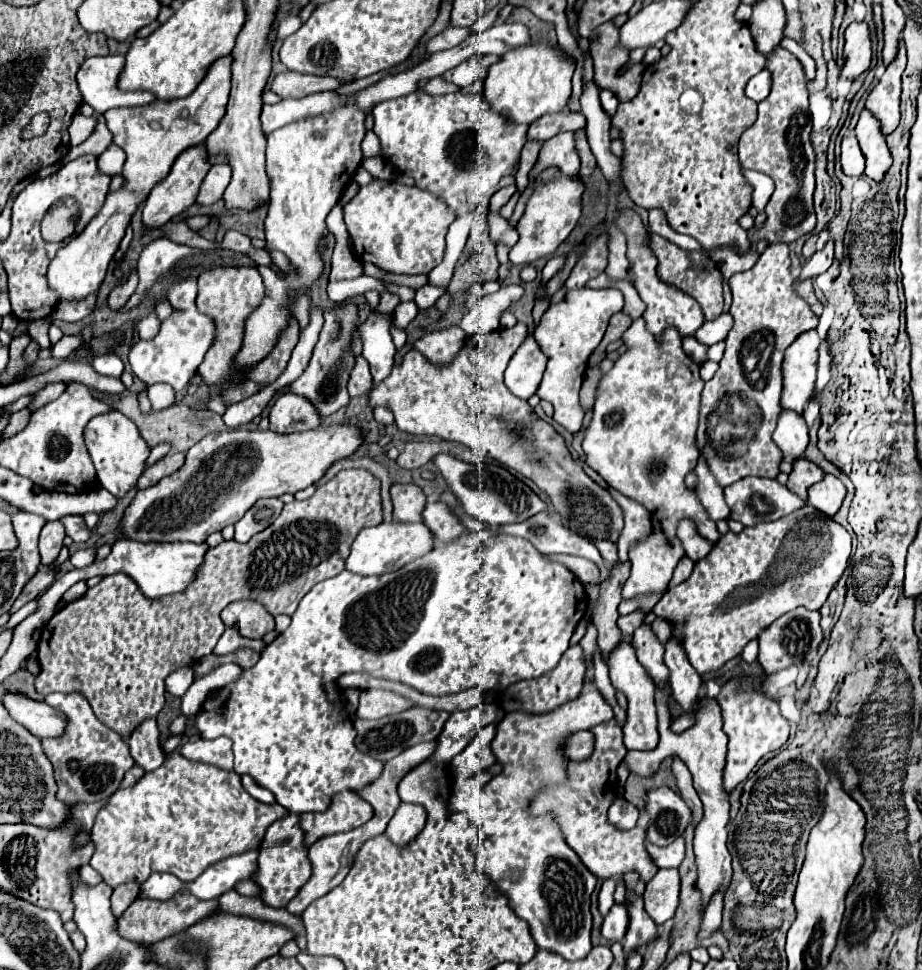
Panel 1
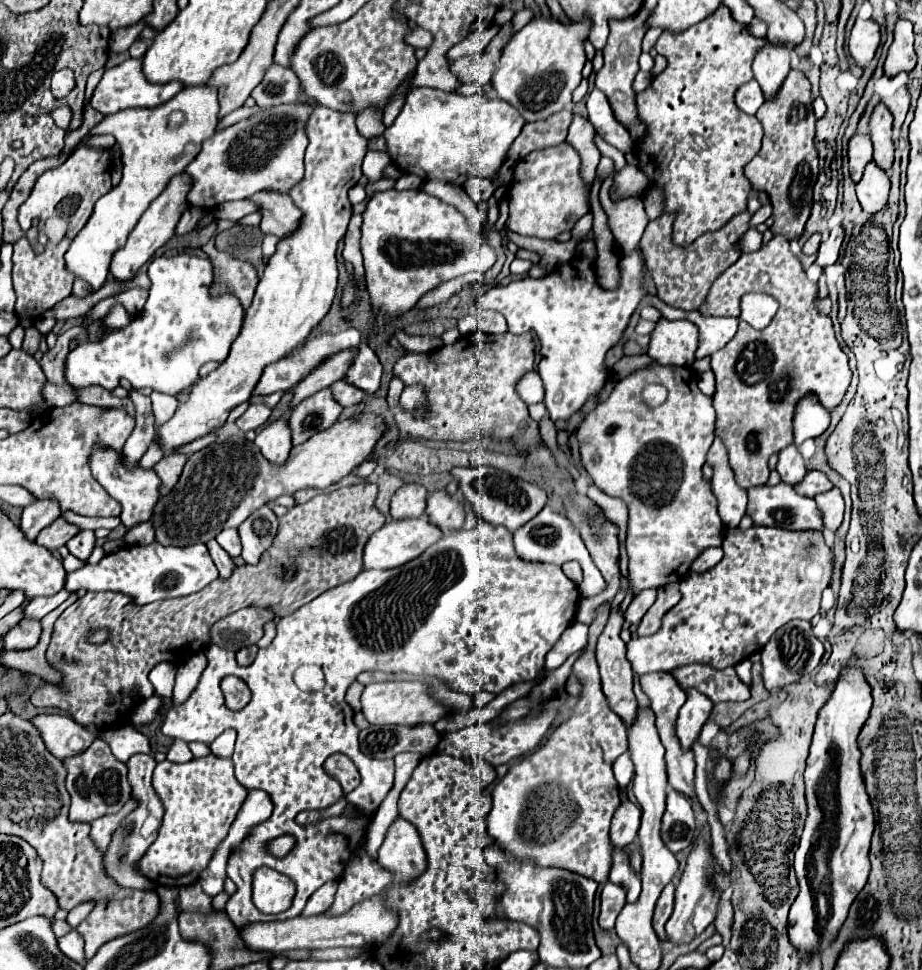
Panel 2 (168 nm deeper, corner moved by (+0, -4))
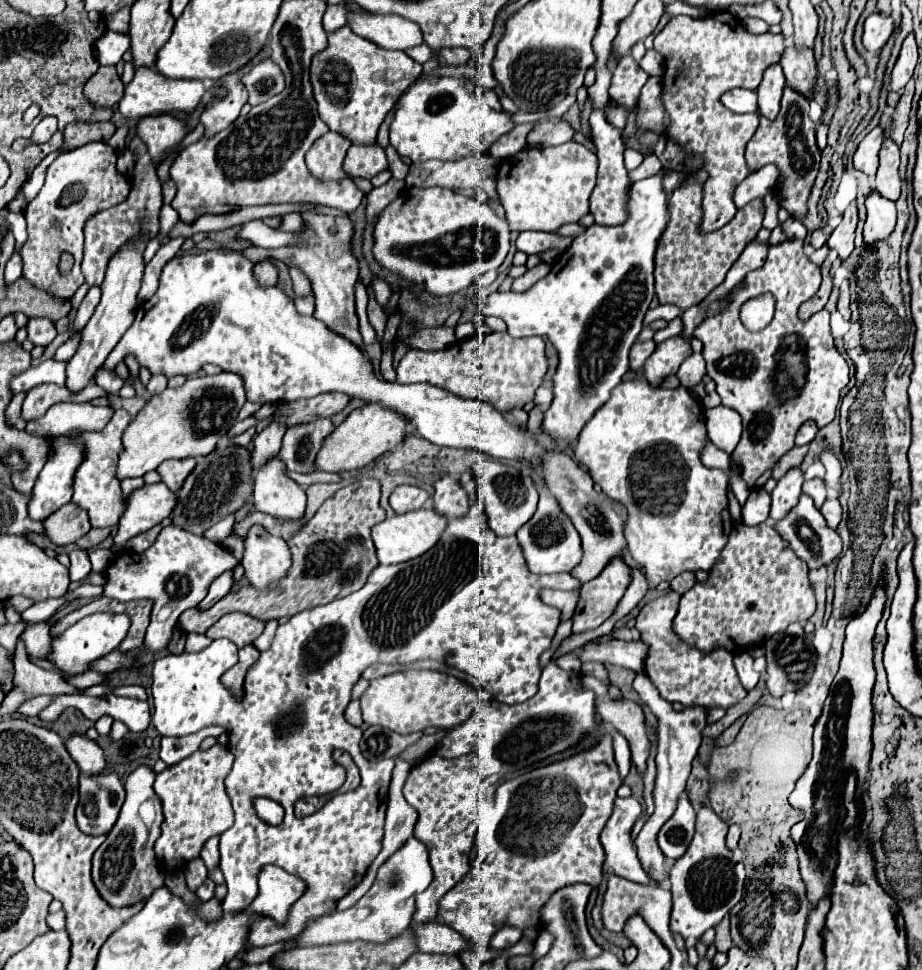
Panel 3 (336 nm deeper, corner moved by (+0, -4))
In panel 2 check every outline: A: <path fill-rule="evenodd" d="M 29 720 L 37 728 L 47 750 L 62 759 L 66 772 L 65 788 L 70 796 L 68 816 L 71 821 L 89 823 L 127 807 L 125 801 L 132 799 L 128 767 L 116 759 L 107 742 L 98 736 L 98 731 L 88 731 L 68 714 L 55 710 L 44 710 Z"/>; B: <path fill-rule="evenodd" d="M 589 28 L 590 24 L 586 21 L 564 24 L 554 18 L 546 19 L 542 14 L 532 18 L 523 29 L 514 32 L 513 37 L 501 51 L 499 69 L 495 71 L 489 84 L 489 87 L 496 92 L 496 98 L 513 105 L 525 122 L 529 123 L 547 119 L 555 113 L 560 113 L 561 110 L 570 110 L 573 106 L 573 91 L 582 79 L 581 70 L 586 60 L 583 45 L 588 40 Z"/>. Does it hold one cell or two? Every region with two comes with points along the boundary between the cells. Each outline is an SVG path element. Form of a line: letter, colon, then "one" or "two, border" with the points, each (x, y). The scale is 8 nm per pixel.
A: two, border (99, 737), (77, 754), (61, 758)
B: one

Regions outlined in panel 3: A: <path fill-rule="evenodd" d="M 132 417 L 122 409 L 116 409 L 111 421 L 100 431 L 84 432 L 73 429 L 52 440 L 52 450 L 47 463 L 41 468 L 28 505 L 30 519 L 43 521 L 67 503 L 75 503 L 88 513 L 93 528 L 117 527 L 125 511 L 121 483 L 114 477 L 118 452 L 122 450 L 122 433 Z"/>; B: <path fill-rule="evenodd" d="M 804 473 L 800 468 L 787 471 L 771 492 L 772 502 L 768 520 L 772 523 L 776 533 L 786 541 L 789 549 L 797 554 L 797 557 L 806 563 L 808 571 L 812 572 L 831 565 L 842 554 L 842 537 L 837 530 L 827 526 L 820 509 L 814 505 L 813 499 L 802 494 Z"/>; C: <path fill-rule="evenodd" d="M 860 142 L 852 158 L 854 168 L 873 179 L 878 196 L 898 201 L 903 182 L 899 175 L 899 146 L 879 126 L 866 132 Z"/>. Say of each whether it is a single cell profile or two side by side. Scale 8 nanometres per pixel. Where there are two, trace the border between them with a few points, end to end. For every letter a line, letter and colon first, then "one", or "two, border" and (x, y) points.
A: two, border (84, 432), (82, 437), (85, 452), (82, 461), (74, 472), (72, 501)
B: two, border (801, 493), (796, 504), (787, 515), (773, 525)
C: two, border (887, 137), (878, 150), (879, 162), (873, 178)

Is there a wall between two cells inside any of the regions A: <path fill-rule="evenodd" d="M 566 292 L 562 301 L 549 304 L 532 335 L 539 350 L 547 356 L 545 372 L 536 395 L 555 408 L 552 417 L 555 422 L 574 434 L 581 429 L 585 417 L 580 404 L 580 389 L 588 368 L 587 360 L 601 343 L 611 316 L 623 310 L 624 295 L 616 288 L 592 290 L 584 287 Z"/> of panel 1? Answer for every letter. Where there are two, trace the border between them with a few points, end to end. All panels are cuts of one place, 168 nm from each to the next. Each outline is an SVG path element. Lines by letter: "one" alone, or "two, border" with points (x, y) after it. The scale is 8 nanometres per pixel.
A: one

